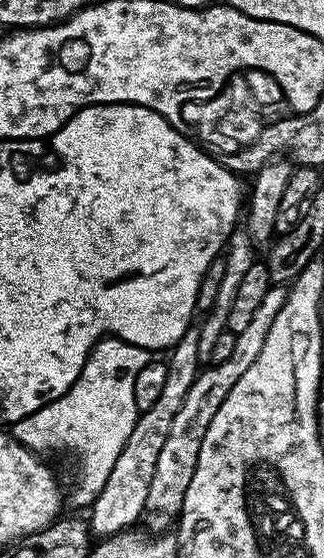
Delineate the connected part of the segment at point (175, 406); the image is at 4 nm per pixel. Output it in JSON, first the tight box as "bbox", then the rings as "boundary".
{"bbox":[87,327,201,536],"boundary":[[[190,327],[170,350],[167,359],[167,381],[163,384],[161,396],[157,398],[155,405],[151,405],[151,409],[138,414],[135,429],[131,429],[131,437],[127,437],[127,445],[123,445],[123,453],[119,453],[110,475],[107,476],[107,485],[103,485],[97,500],[92,503],[91,510],[88,512],[90,515],[87,515],[87,522],[94,536],[118,535],[121,531],[130,530],[136,524],[133,522],[136,519],[138,522],[144,516],[147,493],[151,490],[151,480],[155,474],[159,453],[163,449],[163,441],[167,441],[171,421],[175,421],[175,413],[179,413],[179,405],[183,405],[183,397],[187,397],[187,389],[191,389],[201,369],[198,361],[198,333],[198,328]]]}

